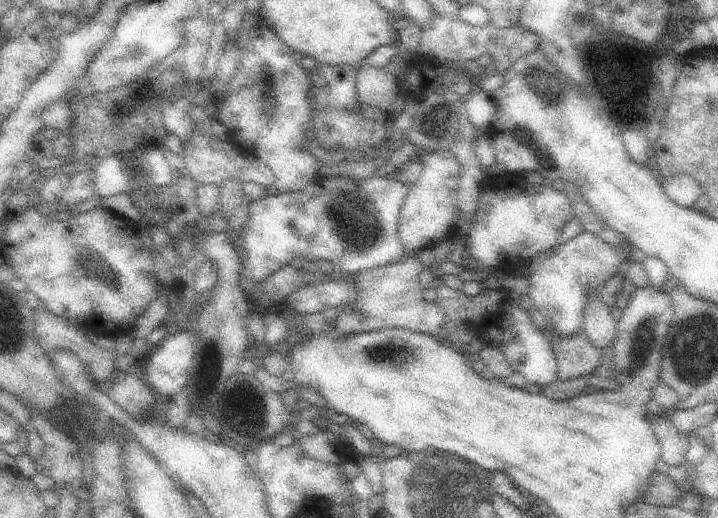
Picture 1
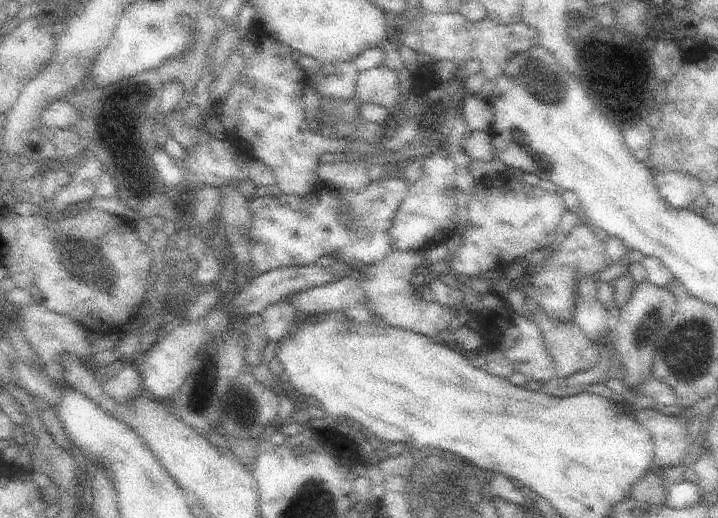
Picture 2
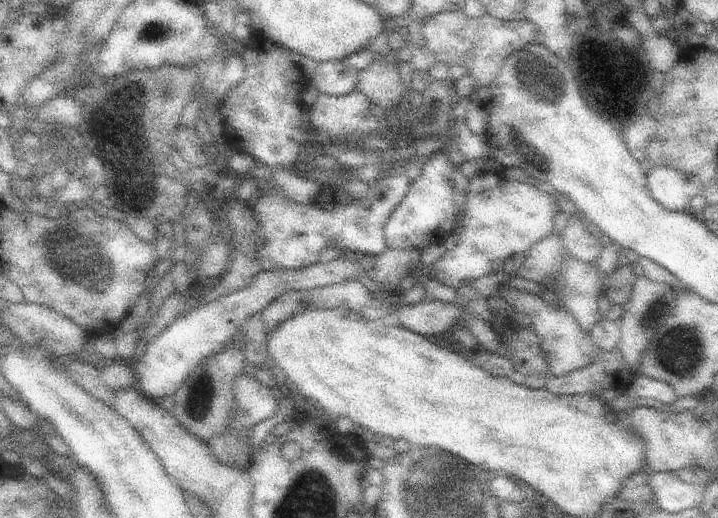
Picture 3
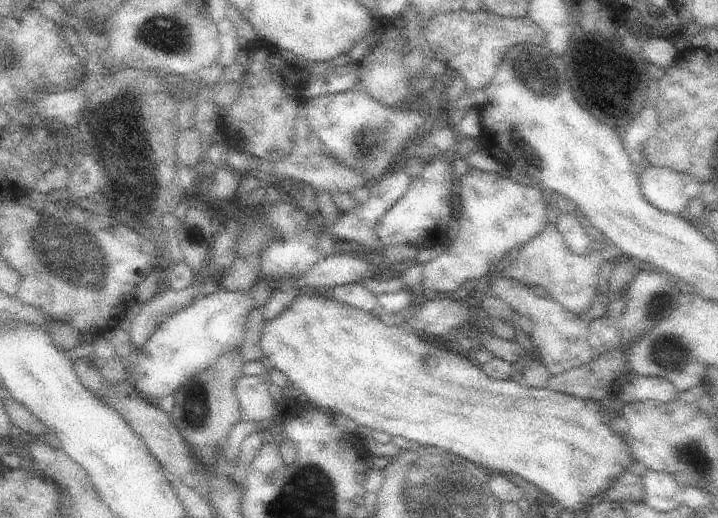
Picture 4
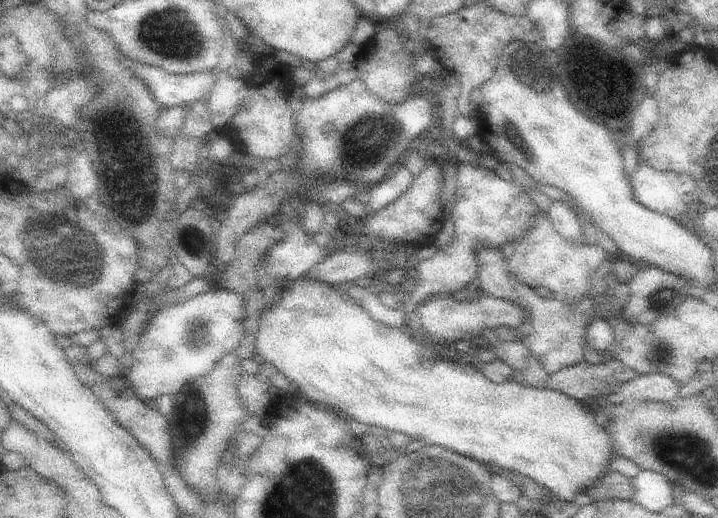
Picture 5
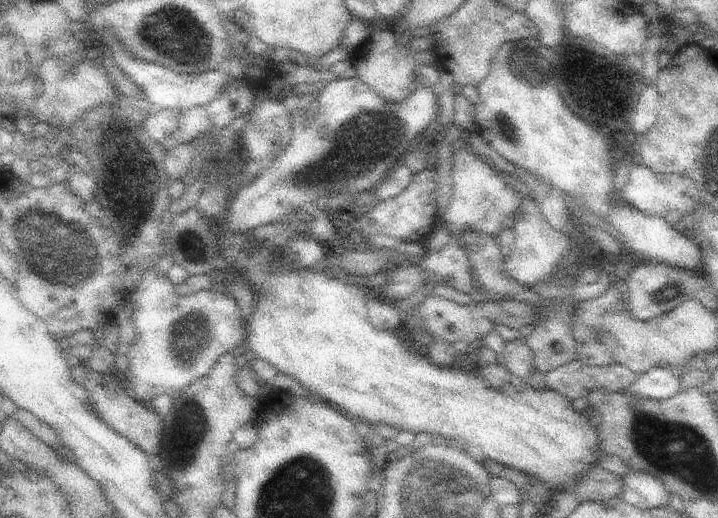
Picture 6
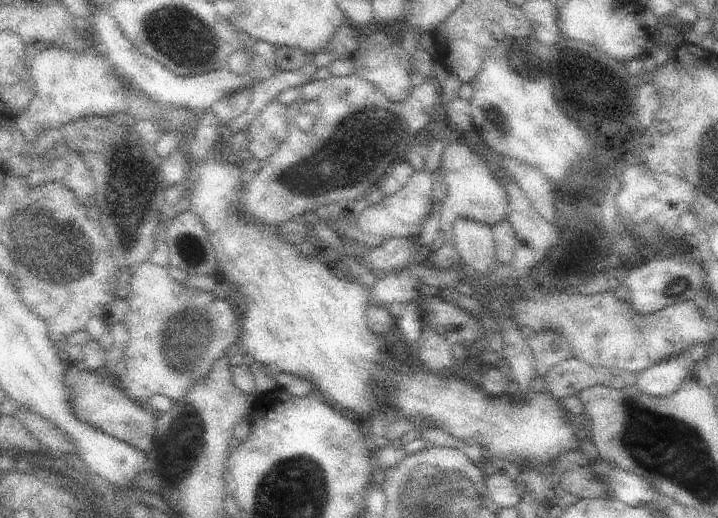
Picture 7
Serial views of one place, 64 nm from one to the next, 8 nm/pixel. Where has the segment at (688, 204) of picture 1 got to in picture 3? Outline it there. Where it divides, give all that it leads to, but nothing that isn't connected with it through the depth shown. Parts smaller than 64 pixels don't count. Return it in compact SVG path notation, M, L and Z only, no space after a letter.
M653 166L647 170L647 188L655 202L671 212L689 212L689 200L701 194L701 180L697 176Z

